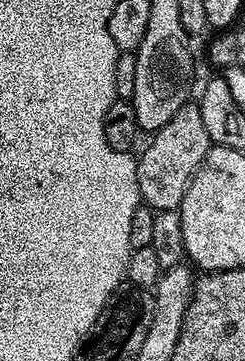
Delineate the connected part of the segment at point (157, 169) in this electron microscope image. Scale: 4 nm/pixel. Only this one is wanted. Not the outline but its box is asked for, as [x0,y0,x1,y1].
[137,101,213,212]

